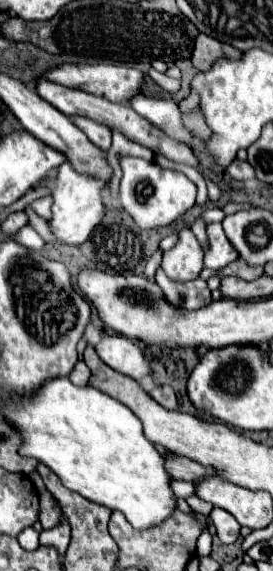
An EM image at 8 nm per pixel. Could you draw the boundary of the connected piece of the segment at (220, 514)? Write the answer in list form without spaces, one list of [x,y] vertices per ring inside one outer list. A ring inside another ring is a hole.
[[[214,507],[210,513],[210,521],[216,525],[218,529],[218,537],[222,543],[234,543],[240,537],[240,525],[238,521],[224,509]]]

